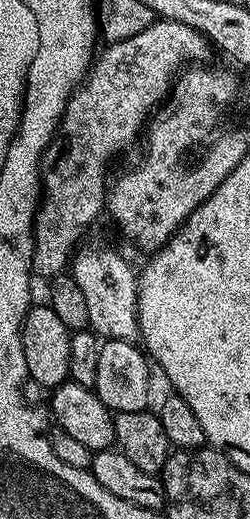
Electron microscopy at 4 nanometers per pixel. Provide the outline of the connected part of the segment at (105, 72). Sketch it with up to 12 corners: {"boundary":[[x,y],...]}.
{"boundary":[[202,32],[111,42],[40,160],[33,274],[63,274],[106,207],[106,163],[147,126]]}

